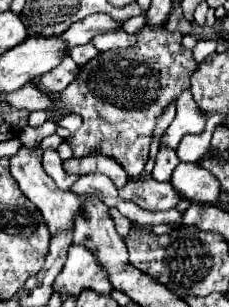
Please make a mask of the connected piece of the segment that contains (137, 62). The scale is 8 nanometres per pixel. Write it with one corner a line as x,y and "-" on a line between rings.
143,27
135,33
137,43
127,49
113,49
103,51
91,63
85,63
79,67
79,73
75,81
61,91
59,97
59,109
63,113
77,113
83,117
83,125
79,131
71,133
65,141
73,149
75,157
85,157
93,153
101,153
107,157
113,157
119,165
123,165
125,173
129,177
139,177
145,169
149,147
153,141
153,131
157,125
159,115
183,93
189,89
189,77
197,69
197,63
193,63
193,53
189,49
181,47
181,35
167,31
161,27

